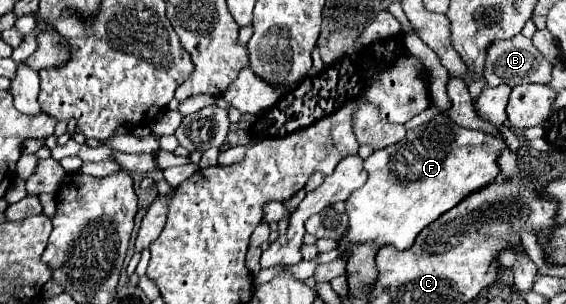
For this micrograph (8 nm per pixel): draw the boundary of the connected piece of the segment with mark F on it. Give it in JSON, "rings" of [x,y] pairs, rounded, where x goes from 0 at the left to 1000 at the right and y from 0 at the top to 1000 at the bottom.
{"rings":[[[772,378],[758,405],[719,431],[719,444],[705,470],[694,470],[680,490],[659,497],[645,523],[645,556],[652,569],[648,602],[641,615],[627,622],[620,635],[617,661],[610,661],[613,707],[617,707],[617,760],[610,766],[610,780],[602,780],[595,793],[595,826],[602,832],[599,852],[617,859],[624,839],[620,806],[631,806],[631,799],[655,806],[659,826],[670,826],[680,806],[694,806],[705,826],[723,819],[730,806],[733,780],[758,734],[765,734],[786,694],[804,681],[818,648],[857,615],[860,602],[867,602],[882,576],[878,510],[885,490],[889,490],[885,457],[878,457],[864,438],[843,431],[843,424],[811,418],[790,378]]]}

